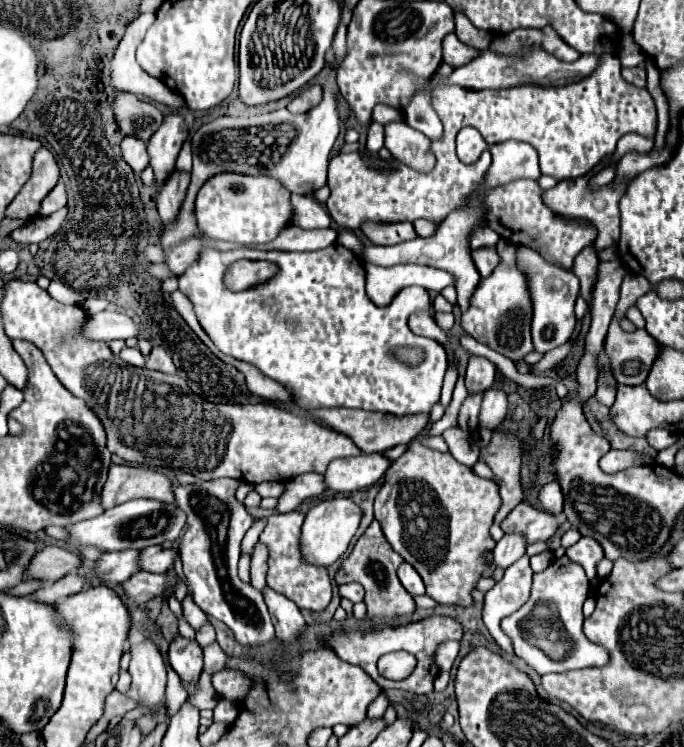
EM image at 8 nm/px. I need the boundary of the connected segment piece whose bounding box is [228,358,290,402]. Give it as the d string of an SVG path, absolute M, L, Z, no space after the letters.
M228 358L230 364L234 368L238 368L244 376L246 376L246 384L248 384L248 390L260 398L266 398L266 400L282 400L282 402L288 402L290 400L290 390L286 390L284 386L280 386L276 380L268 378L266 374L260 374L256 370L256 366L248 364L248 362L240 362L240 360L234 360L234 358Z

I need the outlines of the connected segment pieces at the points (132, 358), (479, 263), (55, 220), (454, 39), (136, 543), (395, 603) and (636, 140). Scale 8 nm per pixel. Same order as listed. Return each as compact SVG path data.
M125 347L120 354L118 354L124 362L128 362L128 364L134 364L136 367L144 367L145 366L145 358L138 350L138 348L129 348Z
M490 248L472 250L472 260L476 262L476 268L482 278L488 278L488 274L492 274L492 270L500 264L500 256L494 256L494 250Z
M62 208L62 210L58 210L56 214L52 214L48 218L34 218L26 226L14 230L10 236L12 236L12 240L16 240L20 244L30 244L30 242L40 244L42 240L46 240L48 236L52 236L60 228L66 214L68 214L68 210Z
M452 32L444 38L442 42L442 58L446 64L458 68L458 66L464 66L466 62L470 62L472 58L476 58L476 50L464 46L458 36Z
M130 500L120 506L114 506L106 510L104 514L78 522L74 526L68 526L68 544L74 548L76 544L86 544L86 546L98 546L104 552L112 550L126 550L126 548L148 548L152 544L162 544L166 540L176 540L186 526L186 514L174 506L174 504L164 504L156 500Z
M374 520L370 528L364 532L364 536L356 542L352 554L342 562L340 570L336 572L336 582L358 582L366 590L366 608L368 608L368 618L398 618L404 614L414 614L416 604L412 596L404 590L400 584L396 570L404 562L390 546L388 540L384 538L380 524Z
M626 134L618 142L616 158L612 160L612 164L618 162L626 152L650 152L652 146L654 146L654 138L646 138L642 134Z

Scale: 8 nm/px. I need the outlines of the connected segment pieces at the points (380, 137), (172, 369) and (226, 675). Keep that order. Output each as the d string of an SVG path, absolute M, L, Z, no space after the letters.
M372 122L368 128L368 142L366 148L370 152L378 152L384 146L384 126L378 122Z
M162 346L152 348L150 356L146 358L146 368L148 370L158 370L158 372L164 372L164 374L176 374L176 366Z
M226 668L226 670L212 674L212 686L220 698L226 698L234 704L240 704L240 702L244 702L244 698L252 690L254 682L248 674L244 674L240 670Z

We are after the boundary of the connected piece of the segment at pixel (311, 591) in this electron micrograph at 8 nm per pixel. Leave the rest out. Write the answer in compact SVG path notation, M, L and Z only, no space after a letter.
M288 512L288 514L272 514L266 518L266 528L260 534L260 544L268 548L268 586L278 594L292 600L300 610L322 612L332 600L332 582L326 566L308 564L302 560L300 546L300 528L304 522L304 514Z

